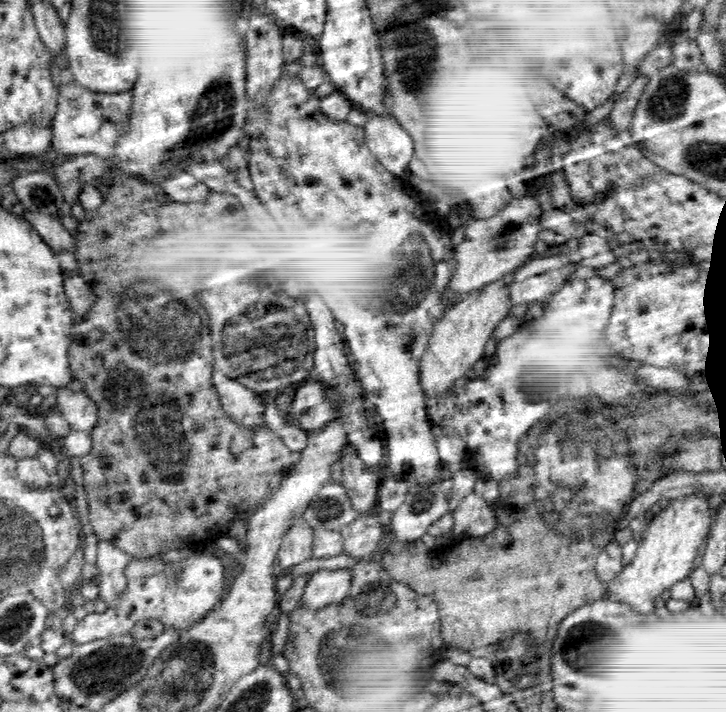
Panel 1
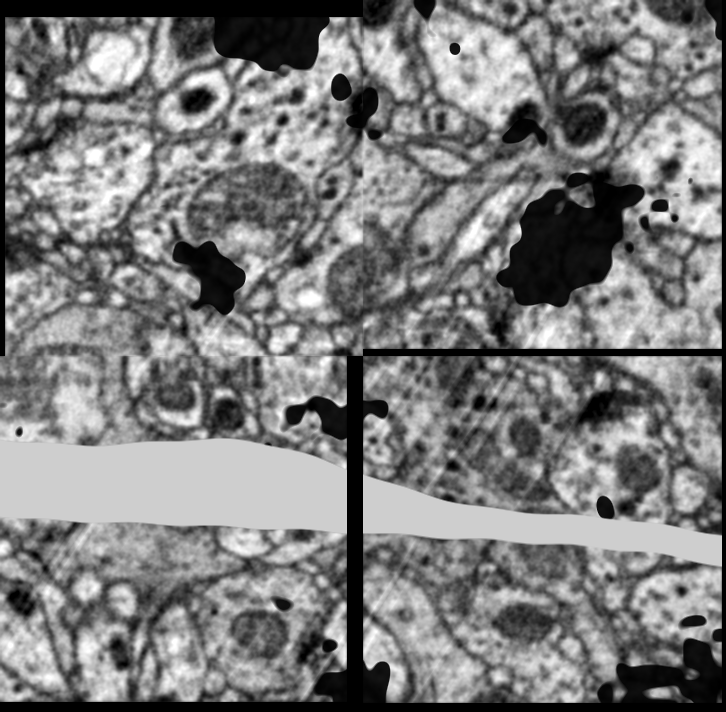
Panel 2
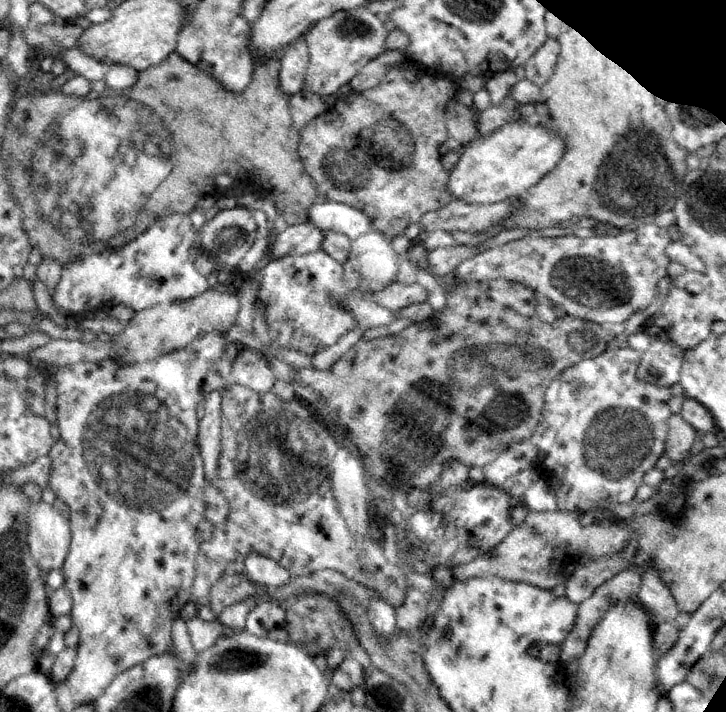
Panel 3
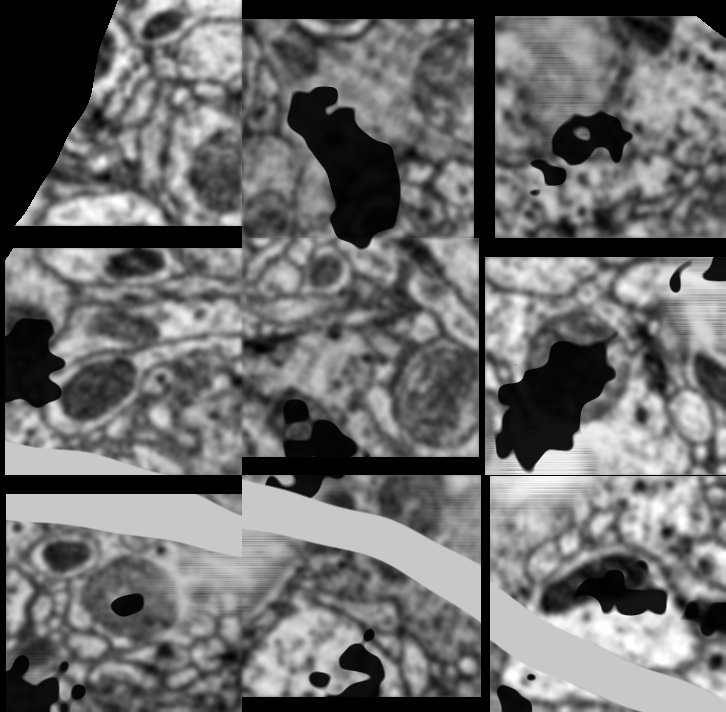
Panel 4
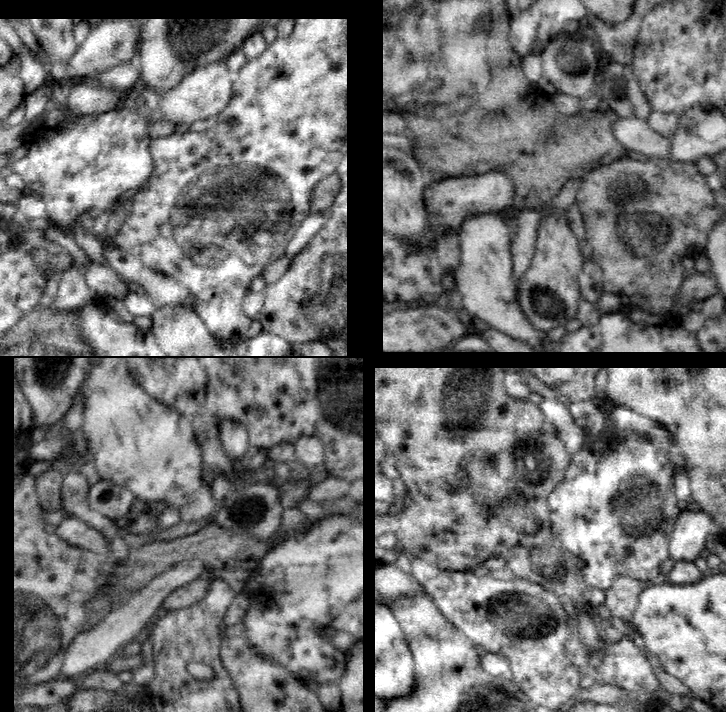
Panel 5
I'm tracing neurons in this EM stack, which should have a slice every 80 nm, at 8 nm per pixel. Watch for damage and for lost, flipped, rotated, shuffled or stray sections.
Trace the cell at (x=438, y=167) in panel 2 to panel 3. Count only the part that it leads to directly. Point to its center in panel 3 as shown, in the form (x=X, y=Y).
(x=259, y=568)

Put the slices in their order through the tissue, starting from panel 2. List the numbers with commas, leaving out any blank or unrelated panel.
2, 5, 3, 4, 1

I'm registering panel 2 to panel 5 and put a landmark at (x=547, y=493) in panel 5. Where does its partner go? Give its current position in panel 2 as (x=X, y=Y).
(x=545, y=467)

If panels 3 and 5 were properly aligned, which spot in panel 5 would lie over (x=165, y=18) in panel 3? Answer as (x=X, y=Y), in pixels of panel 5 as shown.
(x=394, y=204)

